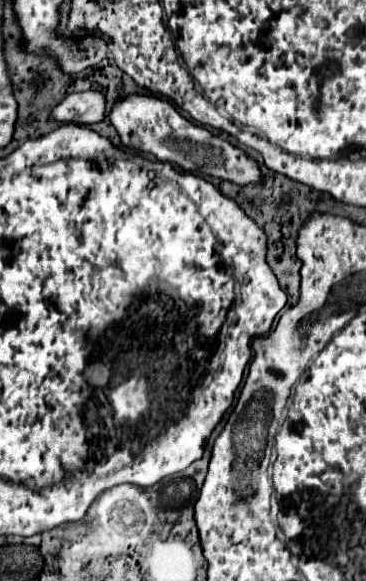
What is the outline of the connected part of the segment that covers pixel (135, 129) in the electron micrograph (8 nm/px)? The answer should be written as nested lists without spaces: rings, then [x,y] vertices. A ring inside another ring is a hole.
[[[128,95],[112,109],[110,121],[116,127],[122,145],[136,151],[152,153],[156,159],[178,165],[184,171],[200,171],[202,175],[218,177],[236,185],[256,185],[264,181],[256,159],[248,157],[246,151],[234,147],[218,135],[212,135],[208,129],[190,123],[168,101],[160,97]]]

